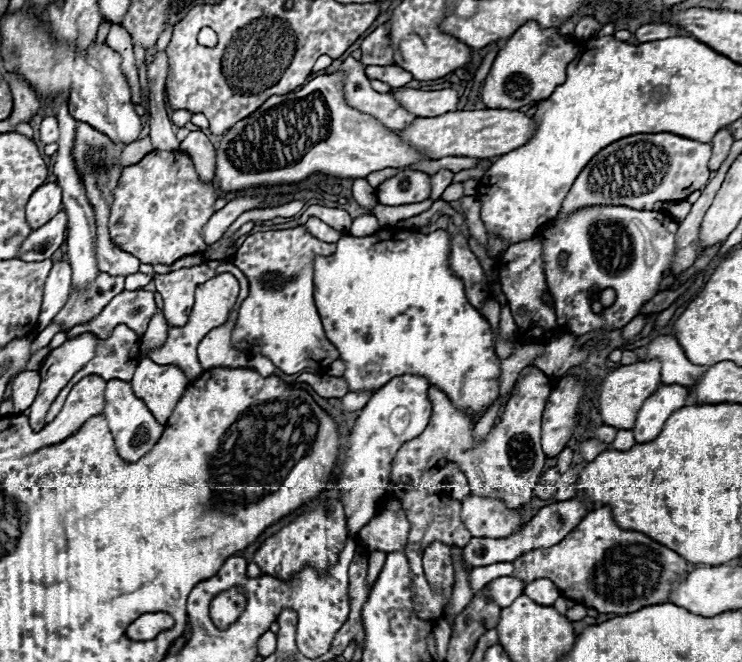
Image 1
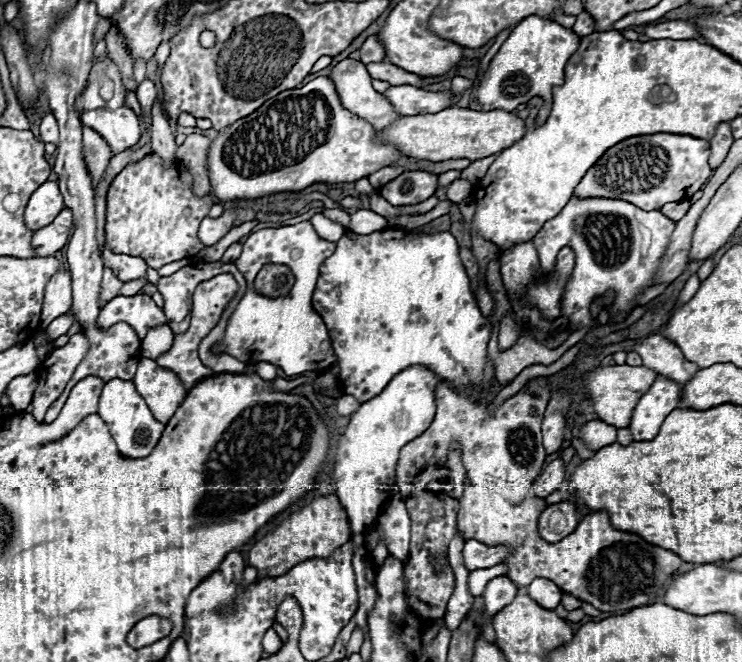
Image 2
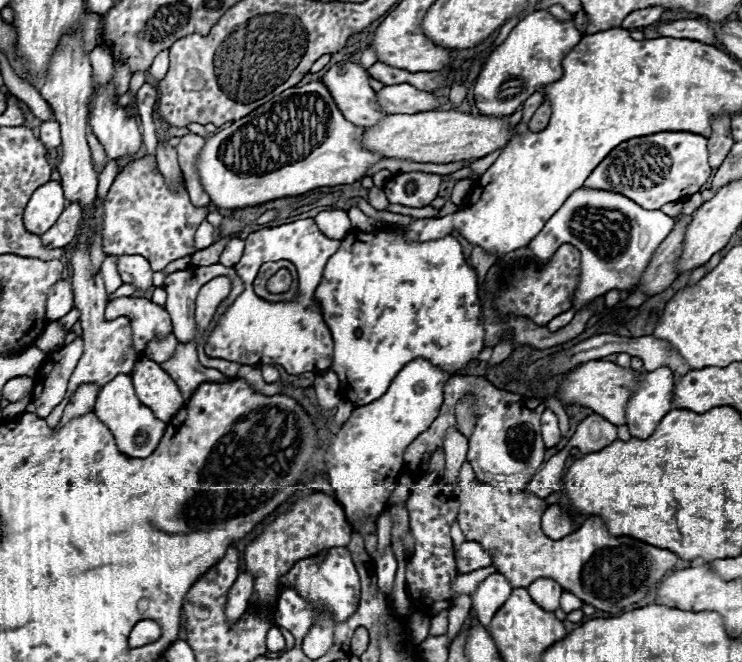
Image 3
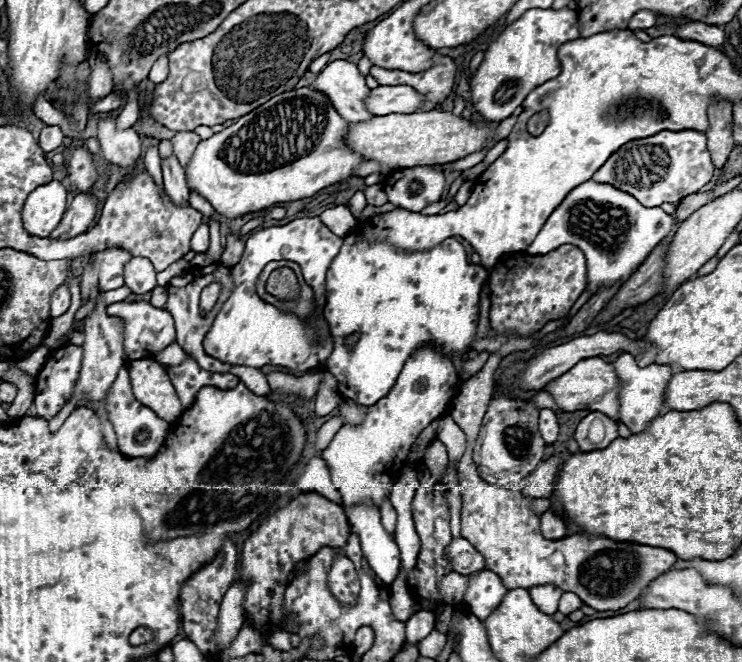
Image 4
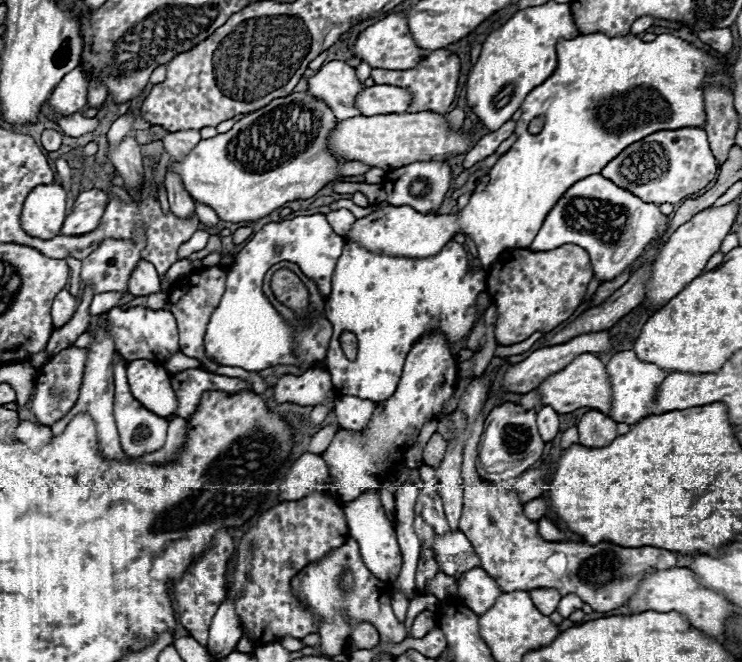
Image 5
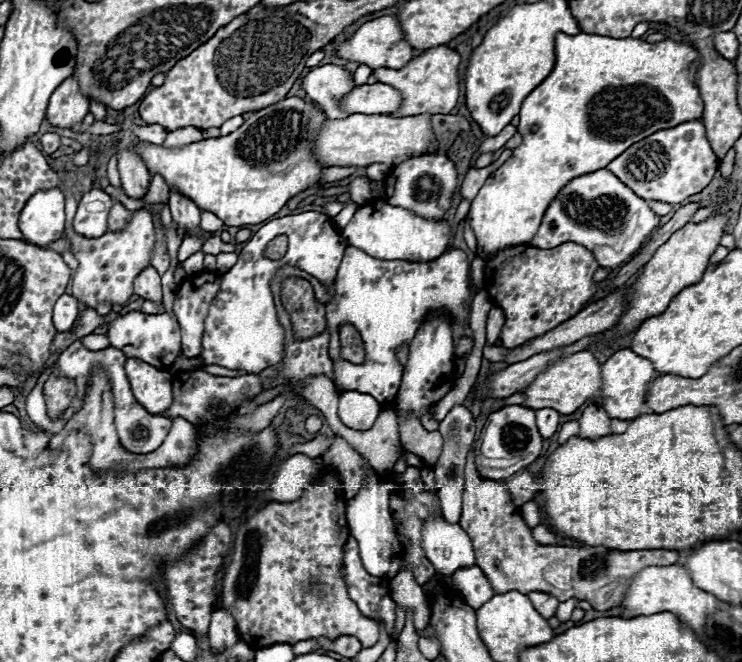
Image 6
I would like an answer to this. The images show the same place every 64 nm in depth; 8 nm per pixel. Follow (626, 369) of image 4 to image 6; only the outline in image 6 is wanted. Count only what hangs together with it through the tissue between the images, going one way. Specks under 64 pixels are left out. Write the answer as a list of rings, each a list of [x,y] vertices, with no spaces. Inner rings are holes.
[[[620,350],[614,356],[610,356],[602,364],[602,408],[608,412],[610,418],[628,420],[632,422],[642,414],[642,408],[646,404],[646,394],[650,388],[650,382],[654,382],[660,374],[654,370],[654,364],[646,358],[640,358],[632,350]]]

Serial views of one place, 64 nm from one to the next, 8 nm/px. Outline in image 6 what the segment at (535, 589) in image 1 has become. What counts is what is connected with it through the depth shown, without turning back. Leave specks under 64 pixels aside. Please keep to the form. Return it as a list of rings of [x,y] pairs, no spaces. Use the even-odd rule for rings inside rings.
[[[530,592],[528,596],[530,596],[534,608],[536,608],[542,616],[546,616],[546,618],[554,616],[554,612],[556,612],[556,608],[558,608],[558,604],[560,604],[560,600],[558,600],[556,596],[546,594],[546,592]]]

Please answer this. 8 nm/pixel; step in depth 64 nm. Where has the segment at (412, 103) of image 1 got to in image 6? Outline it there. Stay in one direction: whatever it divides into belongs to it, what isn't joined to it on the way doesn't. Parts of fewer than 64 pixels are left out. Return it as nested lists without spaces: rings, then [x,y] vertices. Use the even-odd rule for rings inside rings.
[[[364,84],[356,86],[350,94],[344,96],[342,108],[350,114],[392,114],[400,108],[402,94],[388,84]]]

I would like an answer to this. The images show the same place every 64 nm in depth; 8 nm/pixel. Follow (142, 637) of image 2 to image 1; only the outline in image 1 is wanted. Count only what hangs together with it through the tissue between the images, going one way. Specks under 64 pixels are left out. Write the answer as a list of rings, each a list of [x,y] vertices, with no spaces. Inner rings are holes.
[[[146,612],[128,626],[126,634],[132,640],[148,640],[172,626],[174,626],[174,618],[166,612]]]

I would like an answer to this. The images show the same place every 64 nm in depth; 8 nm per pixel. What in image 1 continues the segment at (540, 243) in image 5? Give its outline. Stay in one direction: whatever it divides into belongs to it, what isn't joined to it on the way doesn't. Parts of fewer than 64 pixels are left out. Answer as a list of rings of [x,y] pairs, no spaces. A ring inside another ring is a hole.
[[[622,206],[584,208],[566,220],[548,222],[538,232],[538,240],[544,250],[546,282],[554,296],[558,326],[576,336],[624,328],[660,292],[660,282],[670,274],[676,254],[676,230],[678,222],[664,212]],[[562,252],[568,254],[564,264],[558,260]],[[606,288],[616,292],[616,300],[596,314],[592,312],[592,302]]]

